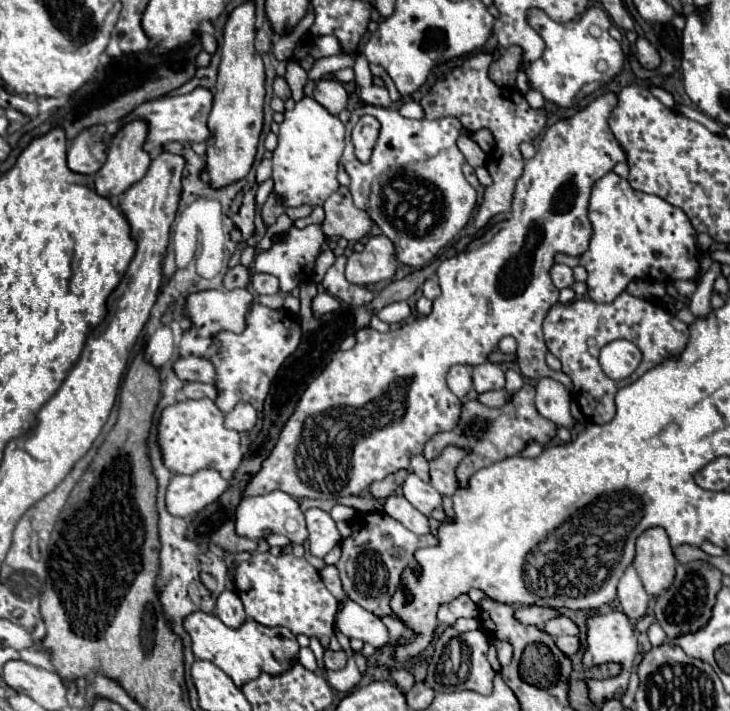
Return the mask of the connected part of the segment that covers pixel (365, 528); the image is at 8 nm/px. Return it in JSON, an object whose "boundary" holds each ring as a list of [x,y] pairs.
{"boundary":[[[374,512],[364,516],[364,524],[356,528],[352,536],[344,540],[344,546],[342,546],[340,568],[346,570],[346,574],[342,574],[346,594],[356,604],[370,610],[376,616],[386,616],[386,614],[394,616],[390,610],[390,598],[400,584],[402,570],[414,562],[414,552],[418,548],[434,546],[434,544],[436,544],[436,536],[412,534],[408,528],[404,528],[388,514],[382,516]]]}

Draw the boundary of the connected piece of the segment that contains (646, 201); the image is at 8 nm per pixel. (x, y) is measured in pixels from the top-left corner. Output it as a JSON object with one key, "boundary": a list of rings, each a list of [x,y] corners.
{"boundary":[[[608,172],[594,184],[588,210],[594,226],[590,248],[580,258],[558,254],[556,262],[566,266],[580,264],[586,268],[588,296],[594,302],[614,302],[626,290],[628,282],[636,278],[674,282],[692,280],[696,276],[696,230],[692,228],[684,210],[668,204],[660,196],[632,190],[630,184],[614,172]]]}

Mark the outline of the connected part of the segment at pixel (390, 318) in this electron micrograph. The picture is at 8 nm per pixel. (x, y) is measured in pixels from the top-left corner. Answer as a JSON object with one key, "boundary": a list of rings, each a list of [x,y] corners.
{"boundary":[[[394,302],[394,304],[388,304],[384,306],[380,312],[378,312],[378,318],[382,322],[388,322],[388,324],[398,324],[402,320],[406,320],[410,316],[410,306],[406,302]]]}

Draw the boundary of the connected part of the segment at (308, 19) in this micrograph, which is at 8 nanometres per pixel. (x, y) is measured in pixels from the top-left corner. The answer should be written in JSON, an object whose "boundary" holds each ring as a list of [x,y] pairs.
{"boundary":[[[307,13],[296,28],[286,36],[279,36],[270,29],[270,38],[274,48],[275,57],[279,61],[287,61],[291,58],[294,48],[312,26],[315,19],[314,13]]]}

